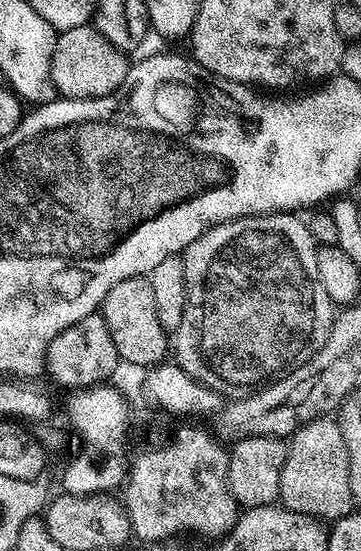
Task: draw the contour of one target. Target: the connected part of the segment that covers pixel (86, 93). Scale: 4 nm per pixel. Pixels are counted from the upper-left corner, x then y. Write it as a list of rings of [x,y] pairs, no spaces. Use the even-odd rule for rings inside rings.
[[[86,25],[60,32],[51,57],[51,81],[62,99],[98,99],[117,91],[127,77],[131,59],[119,50],[96,27]]]

